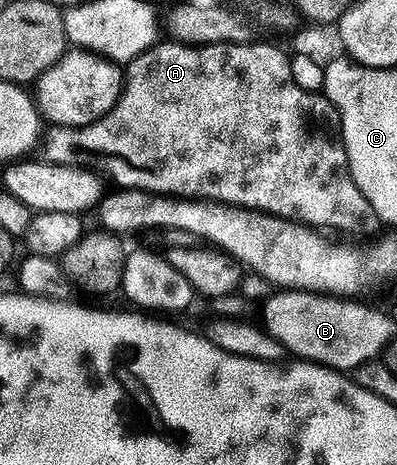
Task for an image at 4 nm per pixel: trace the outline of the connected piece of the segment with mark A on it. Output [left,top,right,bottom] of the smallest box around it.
[39,40,375,231]

